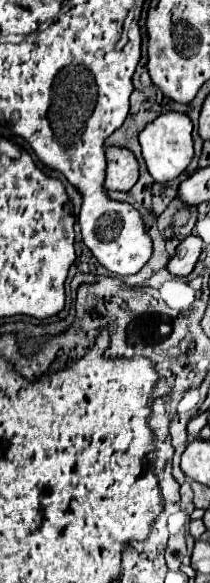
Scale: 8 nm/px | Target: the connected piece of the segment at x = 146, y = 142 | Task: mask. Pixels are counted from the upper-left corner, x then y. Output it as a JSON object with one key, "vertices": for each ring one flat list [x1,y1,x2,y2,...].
{"vertices":[[169,111,159,115,155,121,147,123,147,127,139,133,139,143,141,143,141,151,143,151,143,159,147,163,147,169,151,173,151,177,157,183,167,183,177,179,187,165,193,159,193,123,185,113,177,113,177,111]]}

